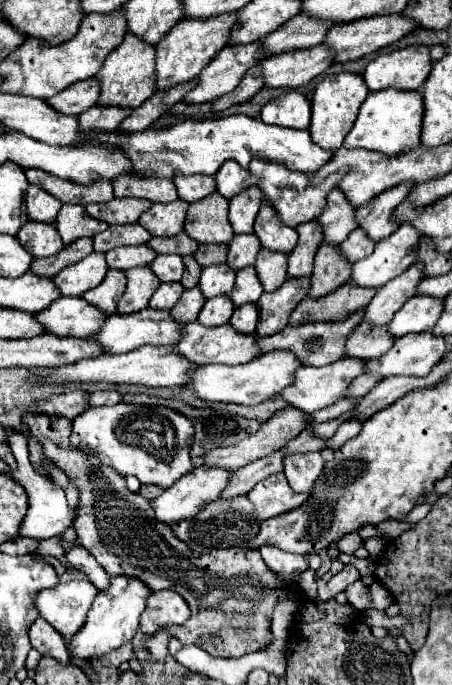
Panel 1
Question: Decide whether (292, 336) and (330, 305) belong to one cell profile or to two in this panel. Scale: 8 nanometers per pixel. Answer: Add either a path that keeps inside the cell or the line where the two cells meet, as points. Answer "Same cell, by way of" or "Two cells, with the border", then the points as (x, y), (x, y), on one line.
Two cells, with the border (287, 326), (305, 325), (306, 323), (337, 323), (345, 321), (354, 316), (354, 313), (363, 310)

